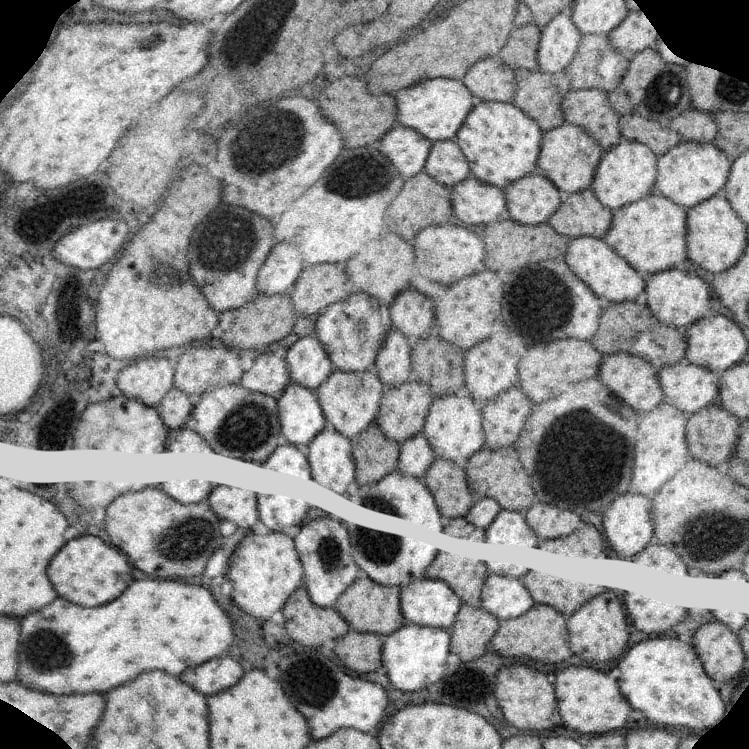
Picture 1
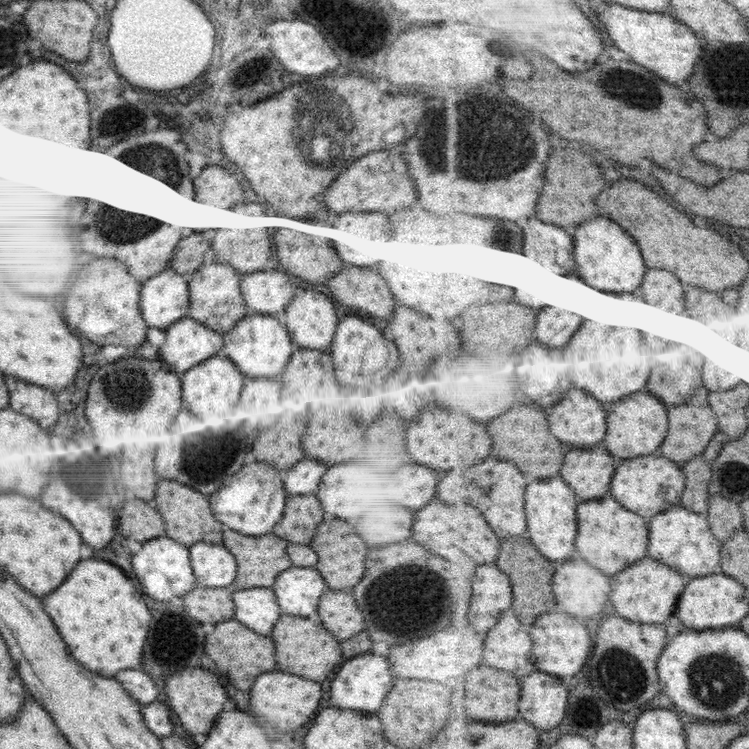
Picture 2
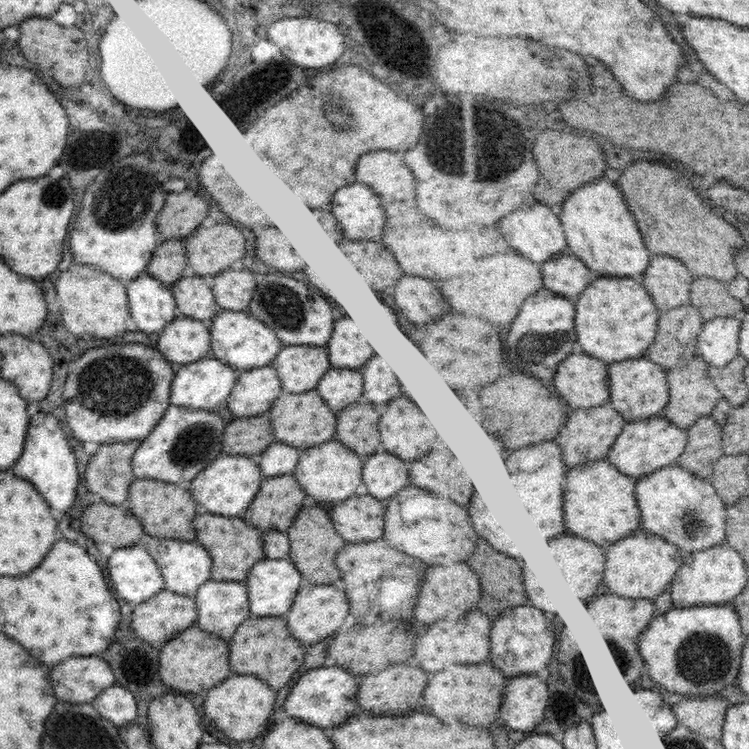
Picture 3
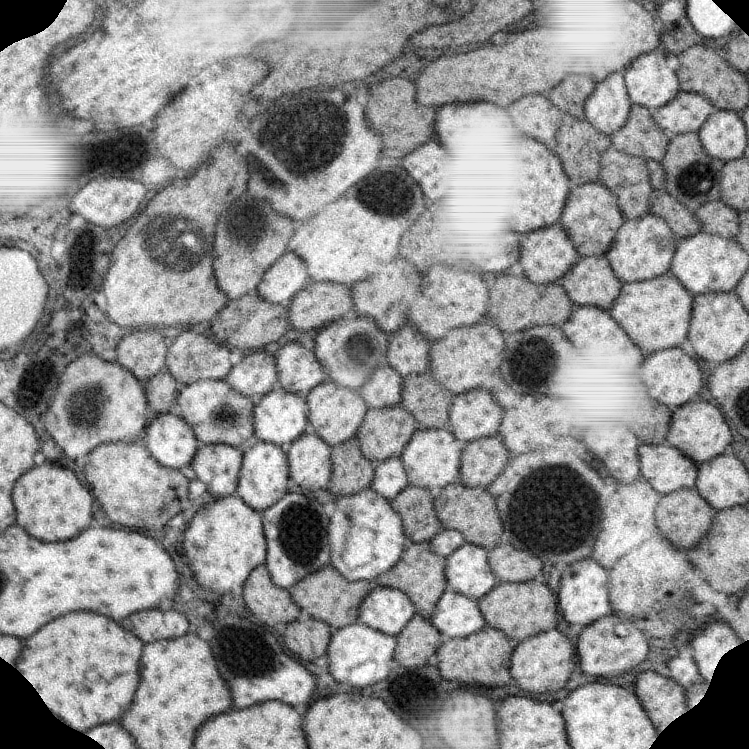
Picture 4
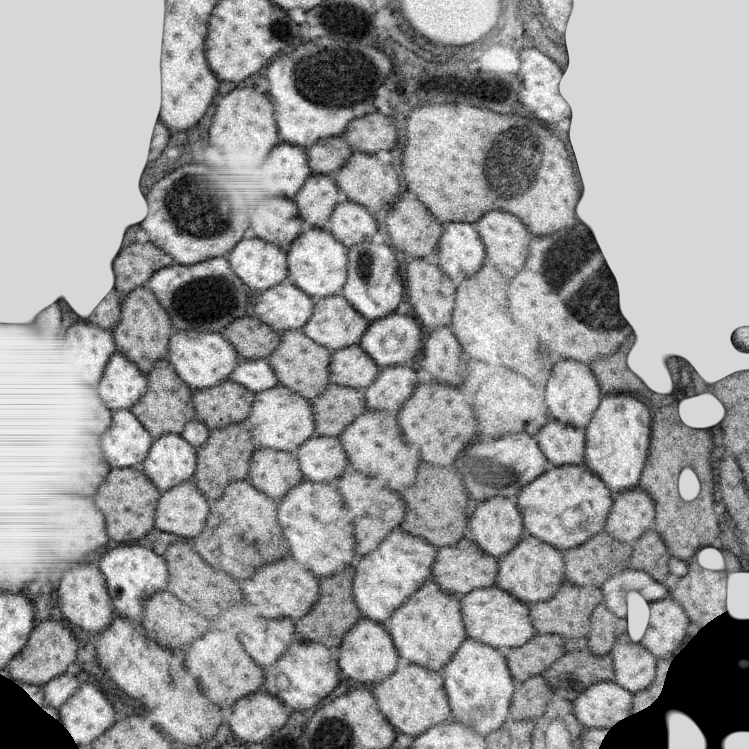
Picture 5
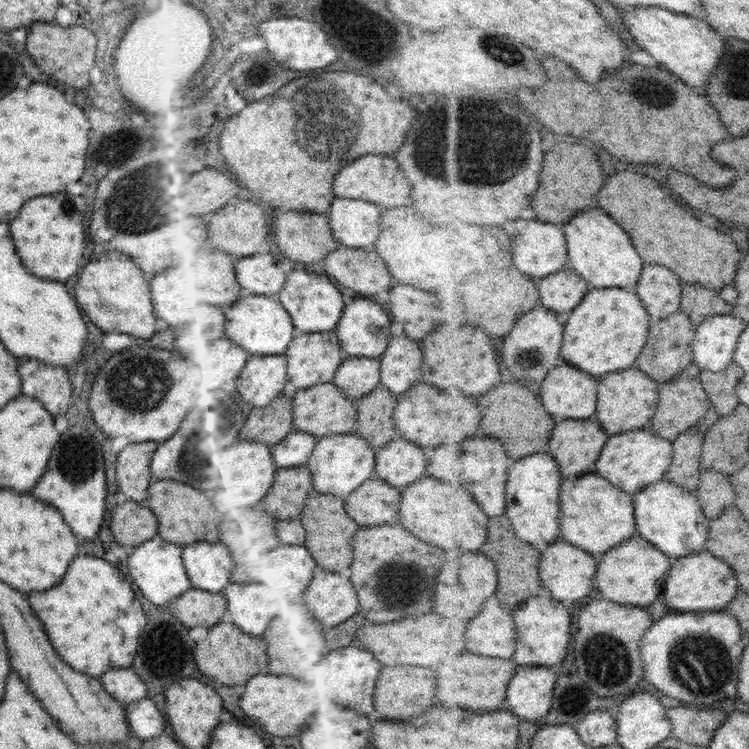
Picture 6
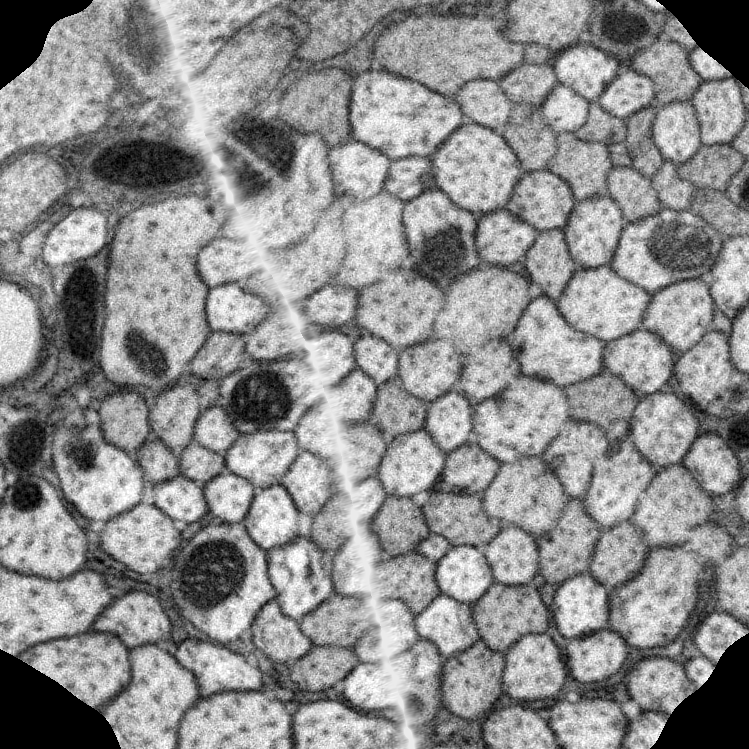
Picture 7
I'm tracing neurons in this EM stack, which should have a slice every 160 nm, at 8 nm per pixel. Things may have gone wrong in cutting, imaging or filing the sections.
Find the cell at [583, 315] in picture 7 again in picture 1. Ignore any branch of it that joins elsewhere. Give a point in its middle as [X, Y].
[651, 233]

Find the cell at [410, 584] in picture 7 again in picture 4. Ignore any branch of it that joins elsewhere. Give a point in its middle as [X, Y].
[418, 574]

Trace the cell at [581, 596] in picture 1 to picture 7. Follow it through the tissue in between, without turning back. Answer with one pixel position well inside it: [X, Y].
[504, 614]

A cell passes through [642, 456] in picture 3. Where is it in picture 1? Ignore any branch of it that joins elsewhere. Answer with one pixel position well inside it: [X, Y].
[623, 173]

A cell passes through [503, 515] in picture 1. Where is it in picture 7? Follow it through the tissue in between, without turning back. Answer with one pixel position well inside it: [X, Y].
[462, 576]

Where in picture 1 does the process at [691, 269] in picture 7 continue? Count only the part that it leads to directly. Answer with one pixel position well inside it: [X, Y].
[690, 172]

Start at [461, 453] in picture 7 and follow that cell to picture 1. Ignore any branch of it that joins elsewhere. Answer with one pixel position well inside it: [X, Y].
[502, 421]

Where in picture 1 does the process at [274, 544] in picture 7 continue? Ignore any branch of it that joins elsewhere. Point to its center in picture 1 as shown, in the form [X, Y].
[283, 502]

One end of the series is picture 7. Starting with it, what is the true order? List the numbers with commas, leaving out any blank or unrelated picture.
7, 3, 5, 6, 2, 4, 1

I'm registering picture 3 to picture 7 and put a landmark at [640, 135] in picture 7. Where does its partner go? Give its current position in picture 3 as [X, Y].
[745, 414]

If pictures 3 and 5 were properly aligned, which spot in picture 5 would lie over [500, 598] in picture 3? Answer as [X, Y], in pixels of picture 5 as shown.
[312, 623]

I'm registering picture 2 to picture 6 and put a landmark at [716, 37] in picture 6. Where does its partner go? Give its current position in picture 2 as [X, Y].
[713, 42]

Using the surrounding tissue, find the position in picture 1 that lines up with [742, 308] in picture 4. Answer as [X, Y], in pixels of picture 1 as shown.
[727, 217]

